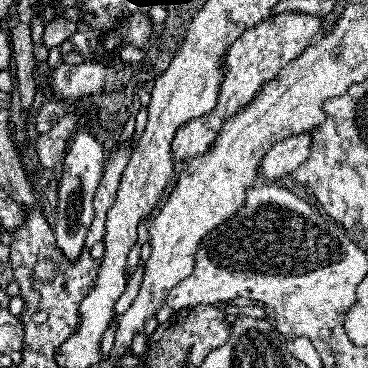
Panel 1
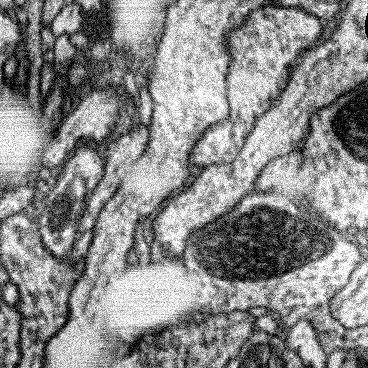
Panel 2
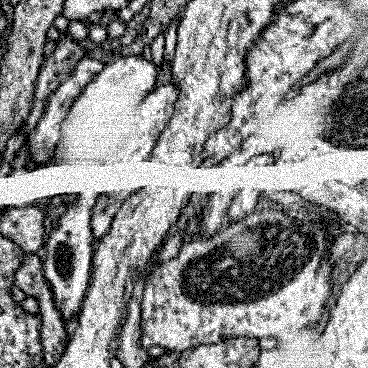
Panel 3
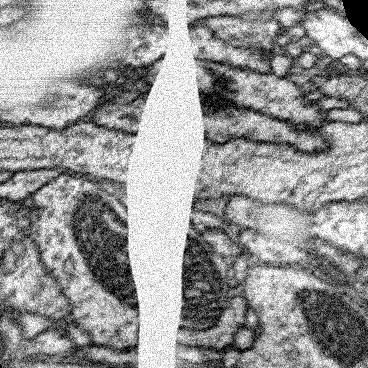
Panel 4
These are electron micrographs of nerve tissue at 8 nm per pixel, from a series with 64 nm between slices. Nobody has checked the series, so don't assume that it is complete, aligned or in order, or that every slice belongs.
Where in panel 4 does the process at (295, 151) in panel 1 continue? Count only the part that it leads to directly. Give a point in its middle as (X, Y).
(219, 242)

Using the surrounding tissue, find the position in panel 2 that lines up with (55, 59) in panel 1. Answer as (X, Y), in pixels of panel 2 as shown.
(58, 51)

